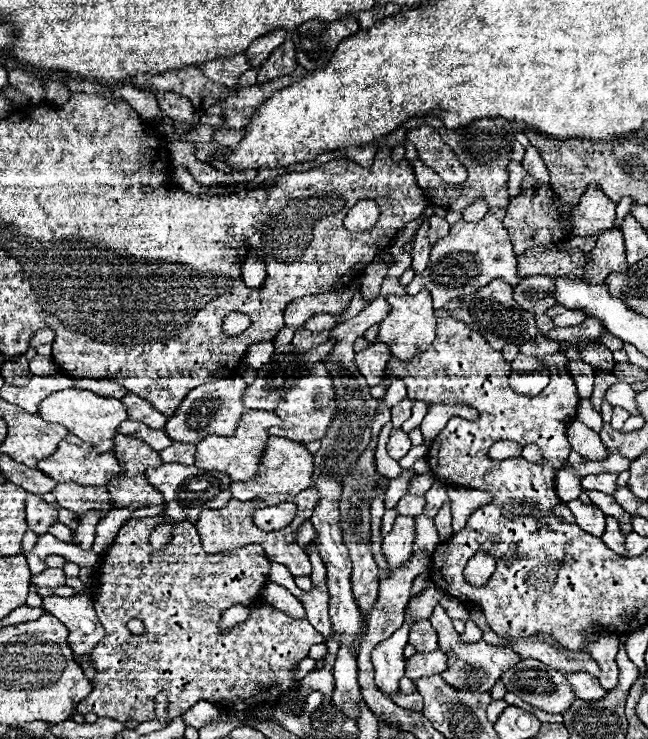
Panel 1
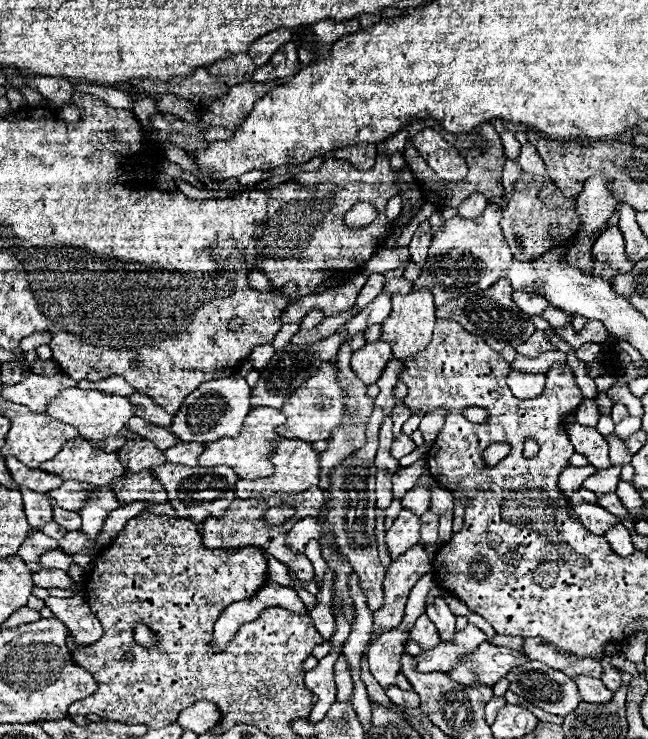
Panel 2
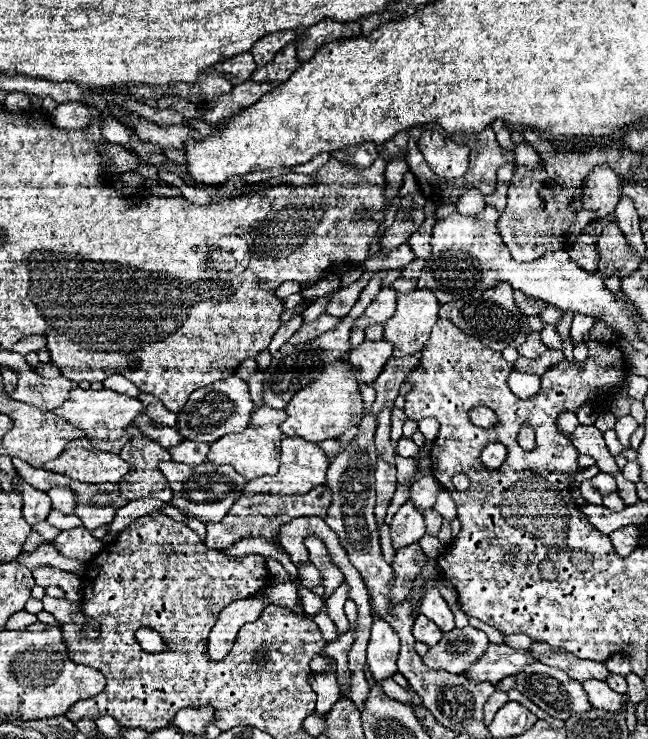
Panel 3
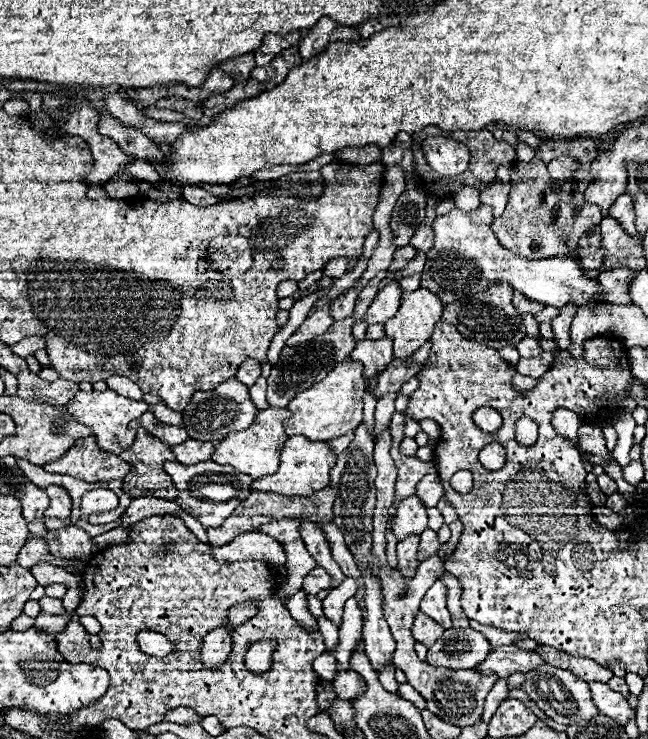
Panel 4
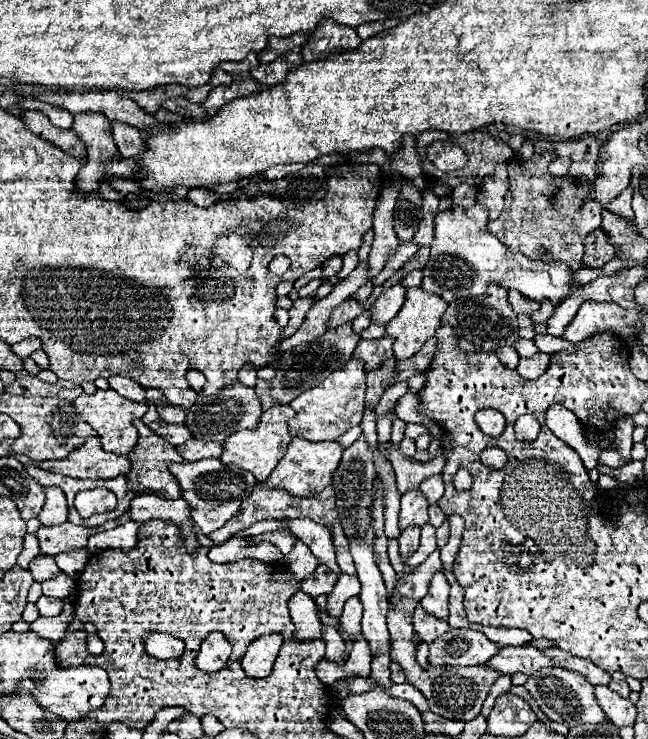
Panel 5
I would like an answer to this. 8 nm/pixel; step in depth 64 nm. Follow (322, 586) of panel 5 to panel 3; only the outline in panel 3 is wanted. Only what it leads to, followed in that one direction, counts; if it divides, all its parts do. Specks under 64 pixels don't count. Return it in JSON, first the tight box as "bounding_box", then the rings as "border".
{"bounding_box":[298,562,322,590],"border":[[[308,562],[308,564],[302,564],[302,566],[298,568],[298,576],[300,576],[300,580],[302,580],[302,586],[308,588],[308,590],[312,590],[314,586],[320,586],[320,584],[322,584],[322,578],[320,578],[318,570],[316,570],[310,562]]]}

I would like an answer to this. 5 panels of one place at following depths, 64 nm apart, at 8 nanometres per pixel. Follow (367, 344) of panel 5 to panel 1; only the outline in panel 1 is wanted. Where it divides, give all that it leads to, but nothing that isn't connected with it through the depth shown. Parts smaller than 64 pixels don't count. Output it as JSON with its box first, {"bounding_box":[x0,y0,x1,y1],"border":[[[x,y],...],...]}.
{"bounding_box":[356,344,390,386],"border":[[[372,344],[366,350],[356,352],[358,370],[368,380],[368,386],[376,386],[382,382],[388,360],[390,360],[390,352],[386,344]]]}

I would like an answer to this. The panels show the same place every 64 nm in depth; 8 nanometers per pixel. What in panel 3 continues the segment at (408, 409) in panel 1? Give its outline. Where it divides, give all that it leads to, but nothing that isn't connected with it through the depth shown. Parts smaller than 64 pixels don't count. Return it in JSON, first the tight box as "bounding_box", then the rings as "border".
{"bounding_box":[392,408,406,446],"border":[[[400,408],[392,410],[392,442],[396,446],[396,440],[402,438],[402,424],[406,422],[406,414]]]}

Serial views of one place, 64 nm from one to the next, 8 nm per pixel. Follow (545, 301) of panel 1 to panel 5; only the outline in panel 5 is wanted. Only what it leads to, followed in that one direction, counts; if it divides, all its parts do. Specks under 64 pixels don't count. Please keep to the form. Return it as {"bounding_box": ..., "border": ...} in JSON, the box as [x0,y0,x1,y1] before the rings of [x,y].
{"bounding_box":[508,292,540,314],"border":[[[510,292],[508,302],[512,304],[516,314],[532,314],[532,312],[540,310],[540,304],[536,304],[534,300],[528,300],[526,296],[520,296],[520,292]]]}

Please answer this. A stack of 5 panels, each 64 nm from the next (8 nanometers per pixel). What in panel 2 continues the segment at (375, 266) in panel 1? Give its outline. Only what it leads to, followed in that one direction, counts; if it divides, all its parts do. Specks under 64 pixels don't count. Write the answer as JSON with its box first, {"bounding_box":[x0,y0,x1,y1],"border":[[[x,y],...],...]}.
{"bounding_box":[356,273,384,312],"border":[[[373,273],[368,276],[368,280],[366,280],[366,284],[362,286],[362,290],[360,290],[360,294],[358,294],[358,300],[356,300],[356,312],[358,310],[362,310],[366,304],[370,304],[380,292],[382,292],[384,287],[384,275]]]}

